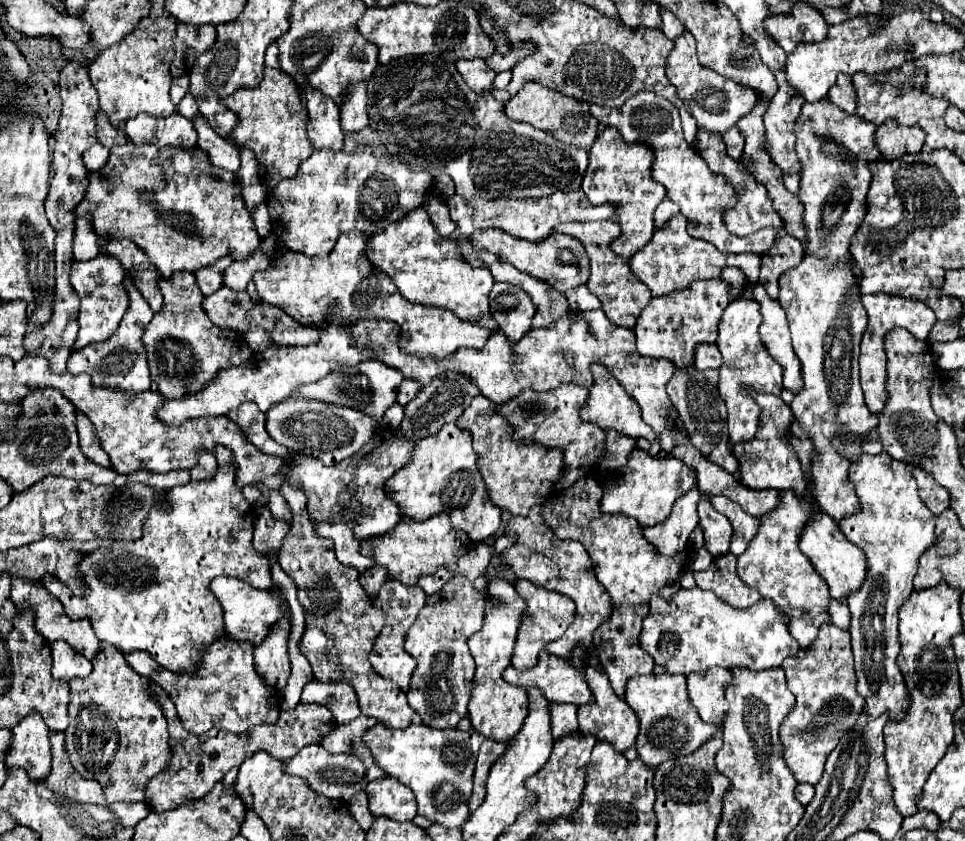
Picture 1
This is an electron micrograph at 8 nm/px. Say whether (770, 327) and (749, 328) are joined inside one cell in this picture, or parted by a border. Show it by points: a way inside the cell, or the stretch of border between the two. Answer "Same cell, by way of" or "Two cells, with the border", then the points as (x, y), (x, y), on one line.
Two cells, with the border (756, 301), (760, 304), (762, 314), (759, 334), (768, 355), (771, 355)

